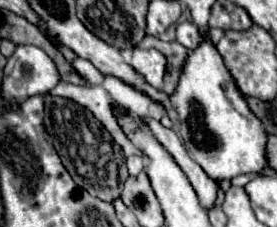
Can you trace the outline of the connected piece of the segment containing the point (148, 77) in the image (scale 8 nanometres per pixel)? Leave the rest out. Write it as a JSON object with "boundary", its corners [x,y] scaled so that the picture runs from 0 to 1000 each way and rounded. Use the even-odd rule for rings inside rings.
{"boundary":[[[484,216],[469,286],[491,322],[520,339],[520,357],[563,392],[585,383],[585,339],[599,313],[599,260],[563,216]]]}

